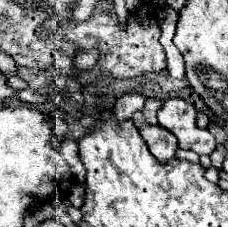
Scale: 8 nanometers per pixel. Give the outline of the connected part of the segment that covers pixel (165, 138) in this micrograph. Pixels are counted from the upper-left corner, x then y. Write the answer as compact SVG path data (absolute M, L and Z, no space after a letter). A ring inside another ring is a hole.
M143 125L139 129L143 141L147 143L151 155L159 163L169 163L177 157L177 139L159 125Z

